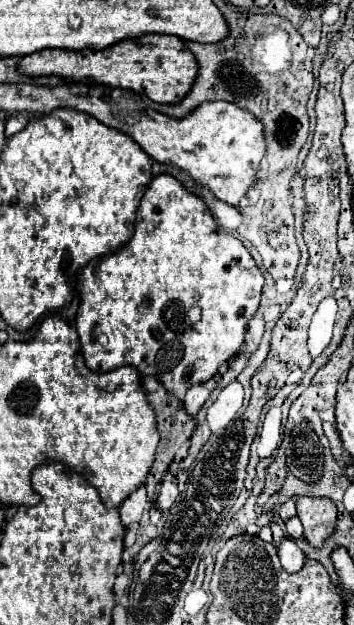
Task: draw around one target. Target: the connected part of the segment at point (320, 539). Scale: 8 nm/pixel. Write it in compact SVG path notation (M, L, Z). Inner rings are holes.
M295 497L297 517L303 523L303 537L313 549L321 549L337 525L337 509L325 497Z

